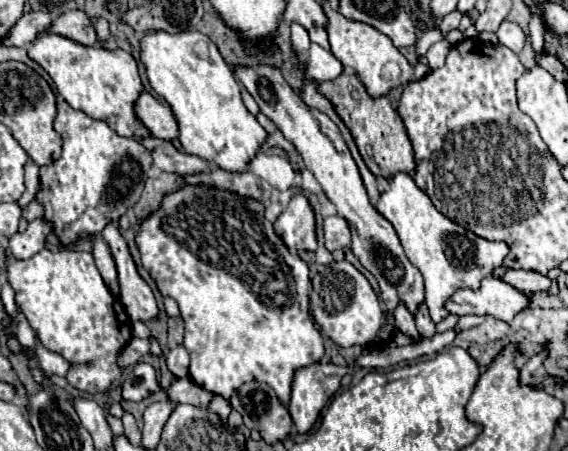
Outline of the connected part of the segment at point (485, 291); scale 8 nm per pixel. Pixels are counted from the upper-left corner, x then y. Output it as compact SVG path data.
M488 276L480 284L478 290L460 288L452 298L444 304L448 312L452 314L490 314L494 318L500 318L504 322L510 322L514 314L518 314L522 308L526 308L528 296L510 284Z

